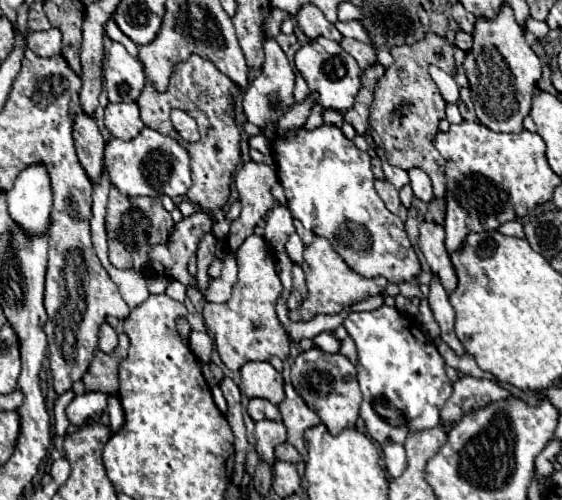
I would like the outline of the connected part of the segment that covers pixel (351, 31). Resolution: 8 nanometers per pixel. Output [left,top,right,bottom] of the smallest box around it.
[336,20,370,44]

